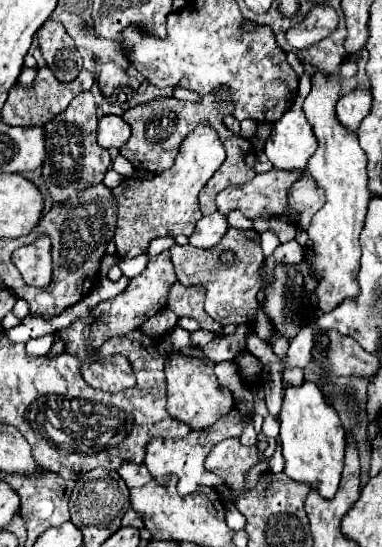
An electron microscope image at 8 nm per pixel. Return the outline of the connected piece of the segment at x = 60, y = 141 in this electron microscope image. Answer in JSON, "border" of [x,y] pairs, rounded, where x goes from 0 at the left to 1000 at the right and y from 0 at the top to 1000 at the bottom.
{"border":[[[215,166],[188,181],[178,192],[178,203],[168,203],[157,214],[120,225],[120,287],[110,298],[110,327],[120,331],[126,356],[141,371],[188,371],[209,349],[267,335],[272,316],[288,305],[288,280],[283,272],[267,272],[251,258],[251,188],[246,174],[236,166]]]}

